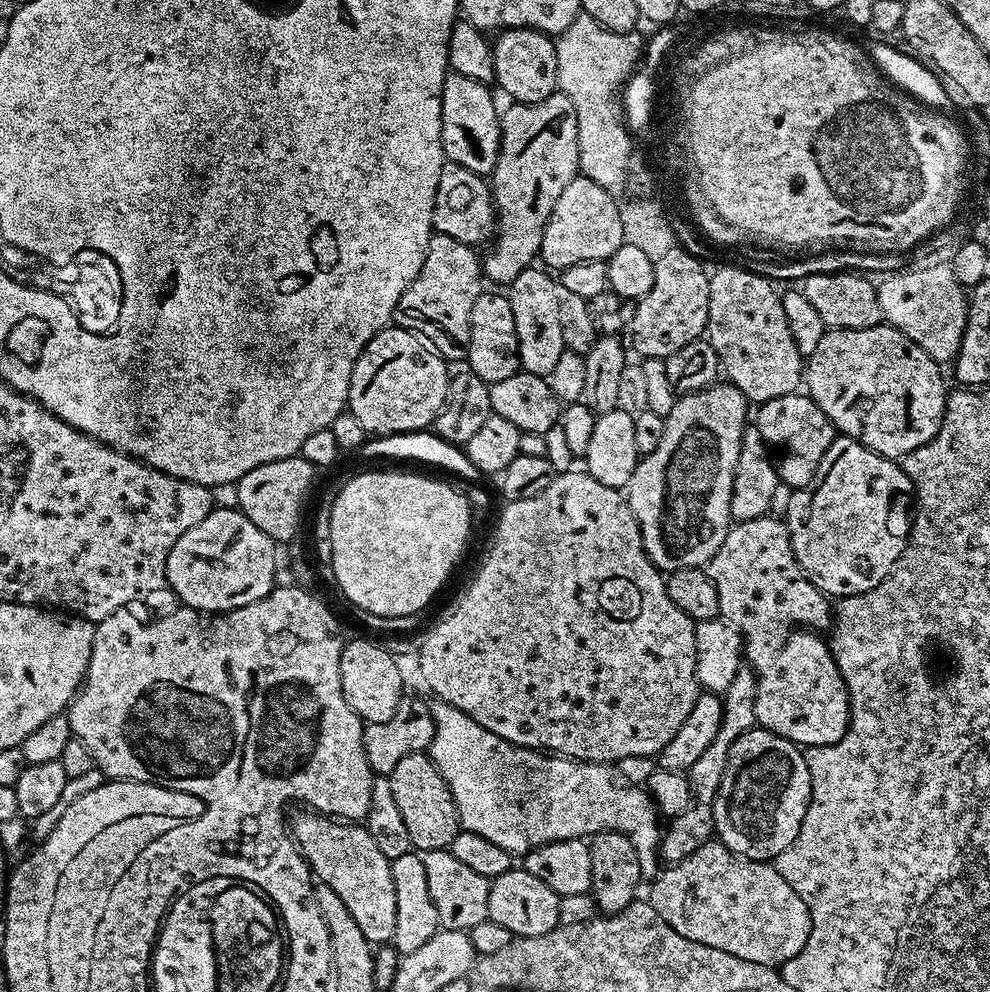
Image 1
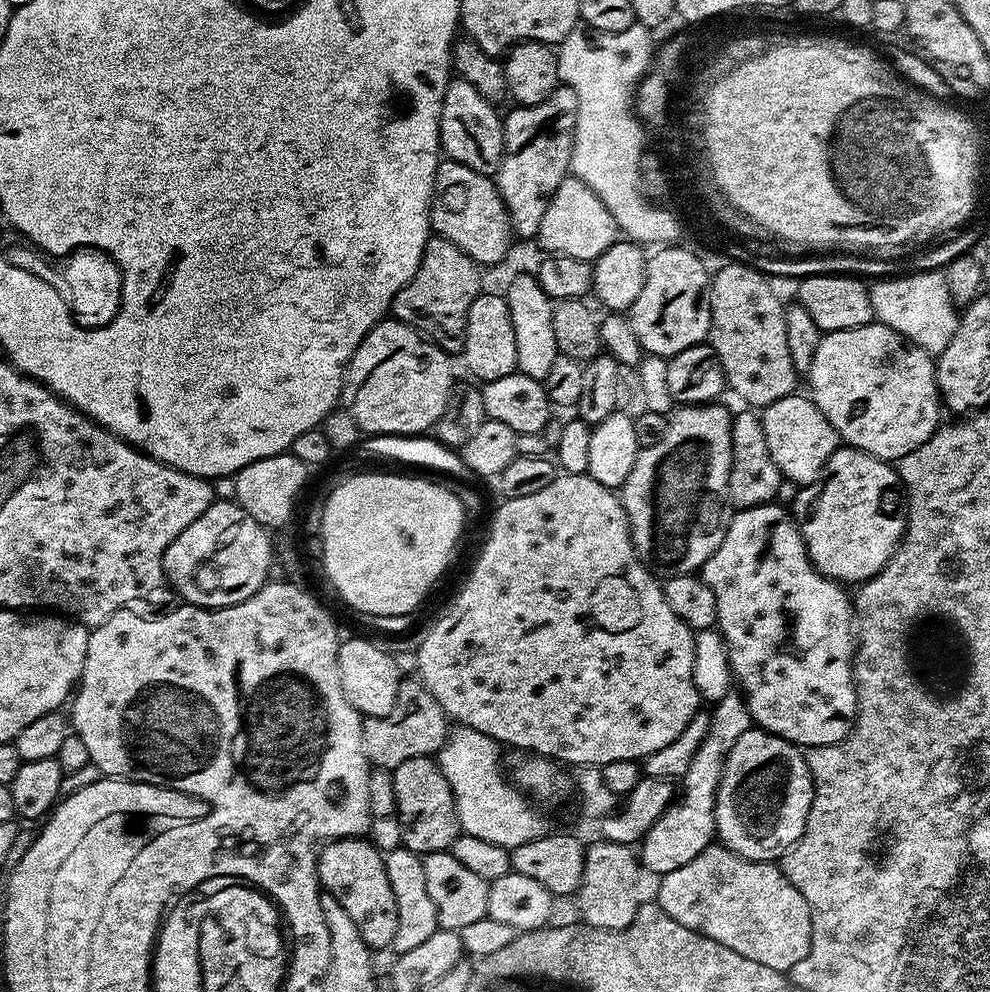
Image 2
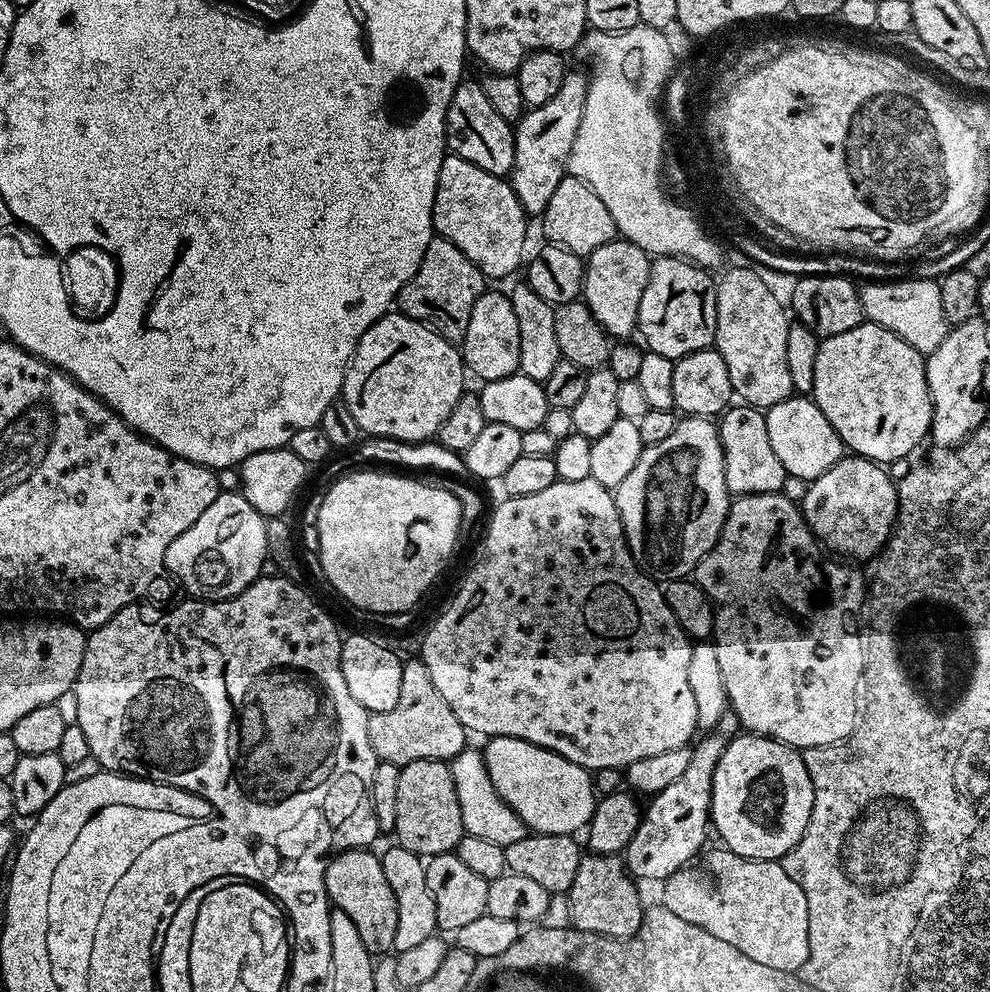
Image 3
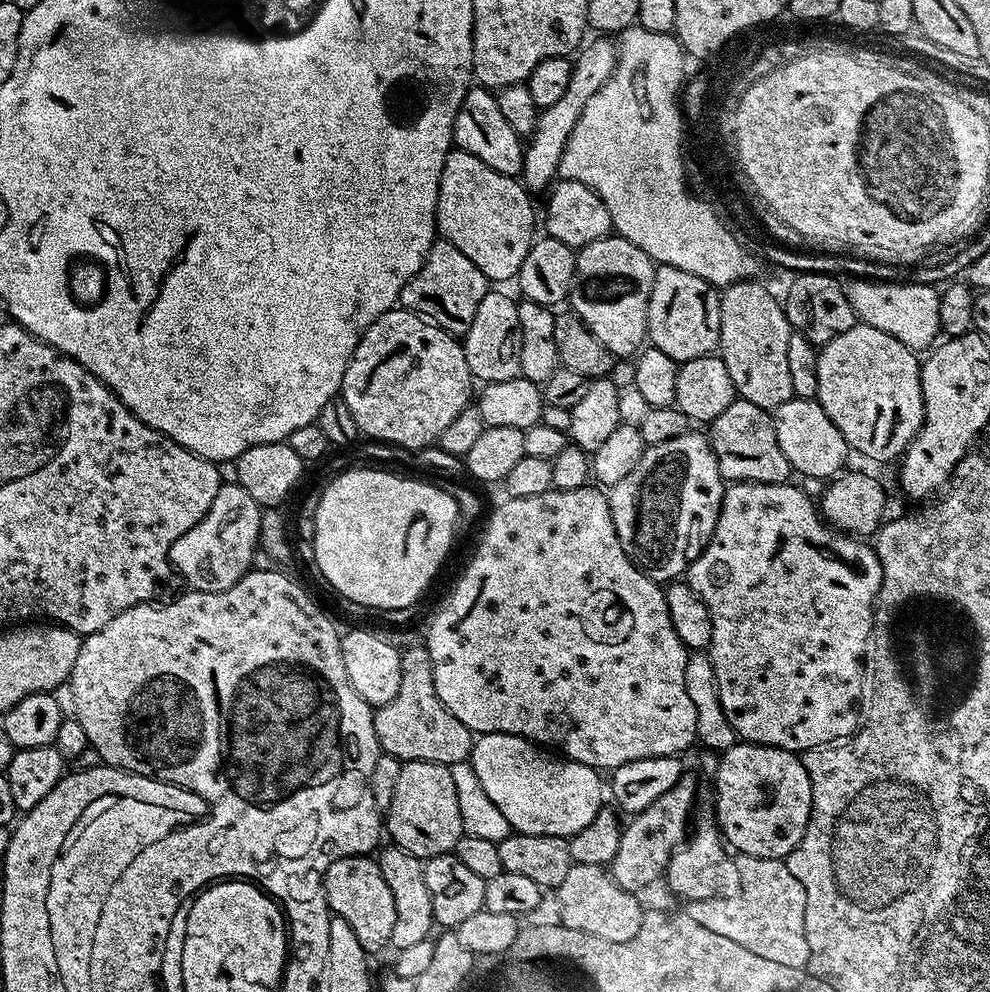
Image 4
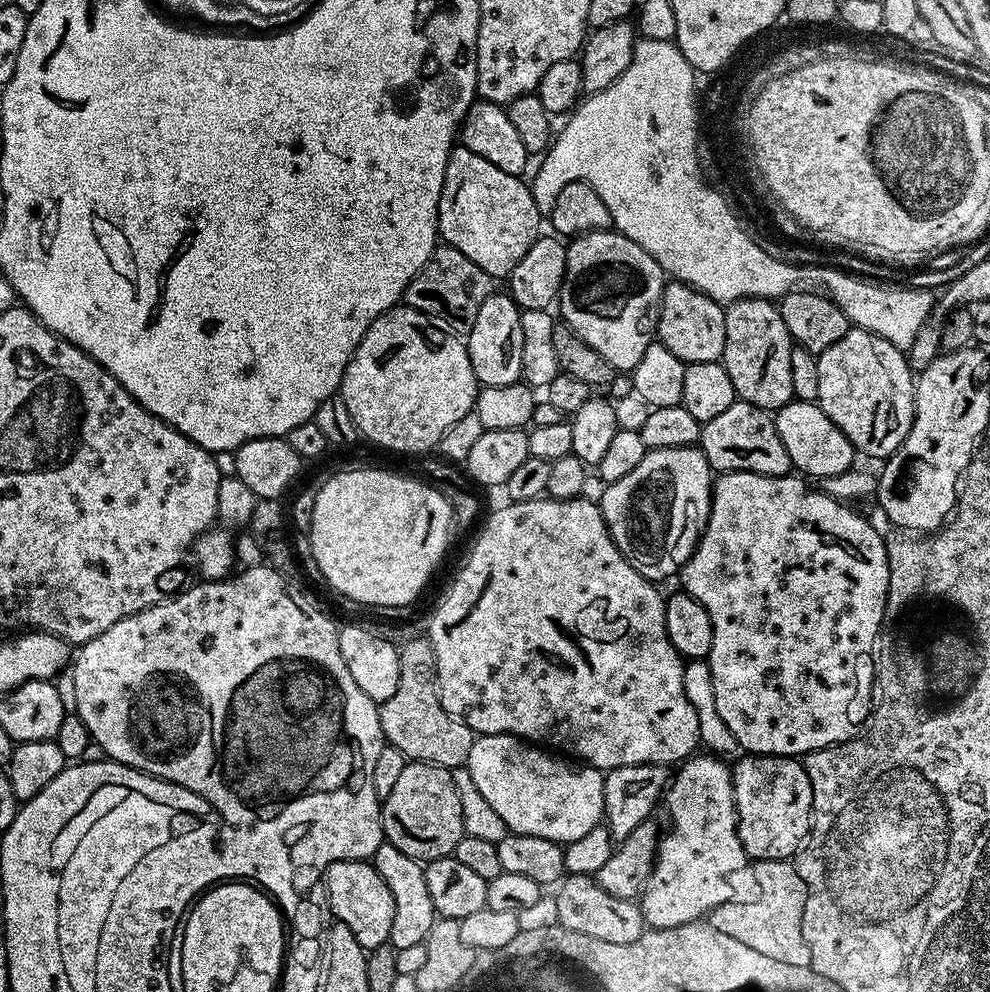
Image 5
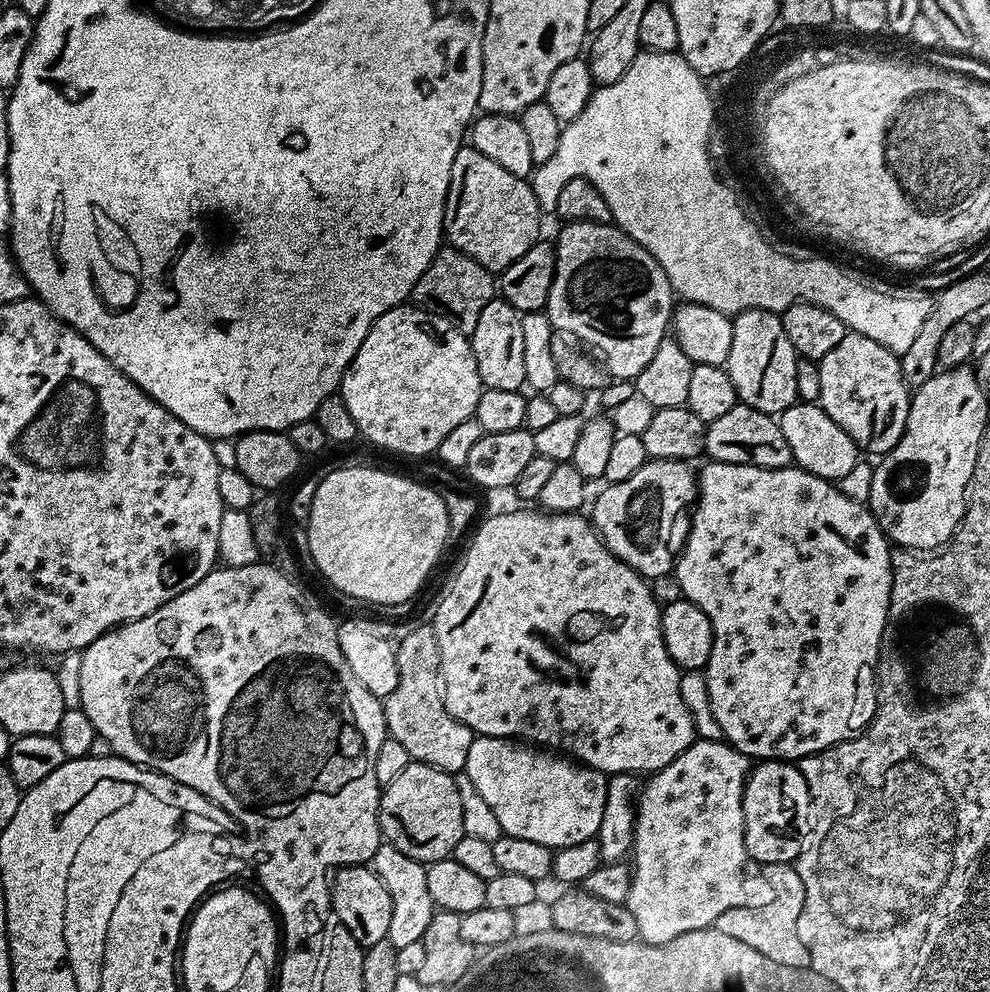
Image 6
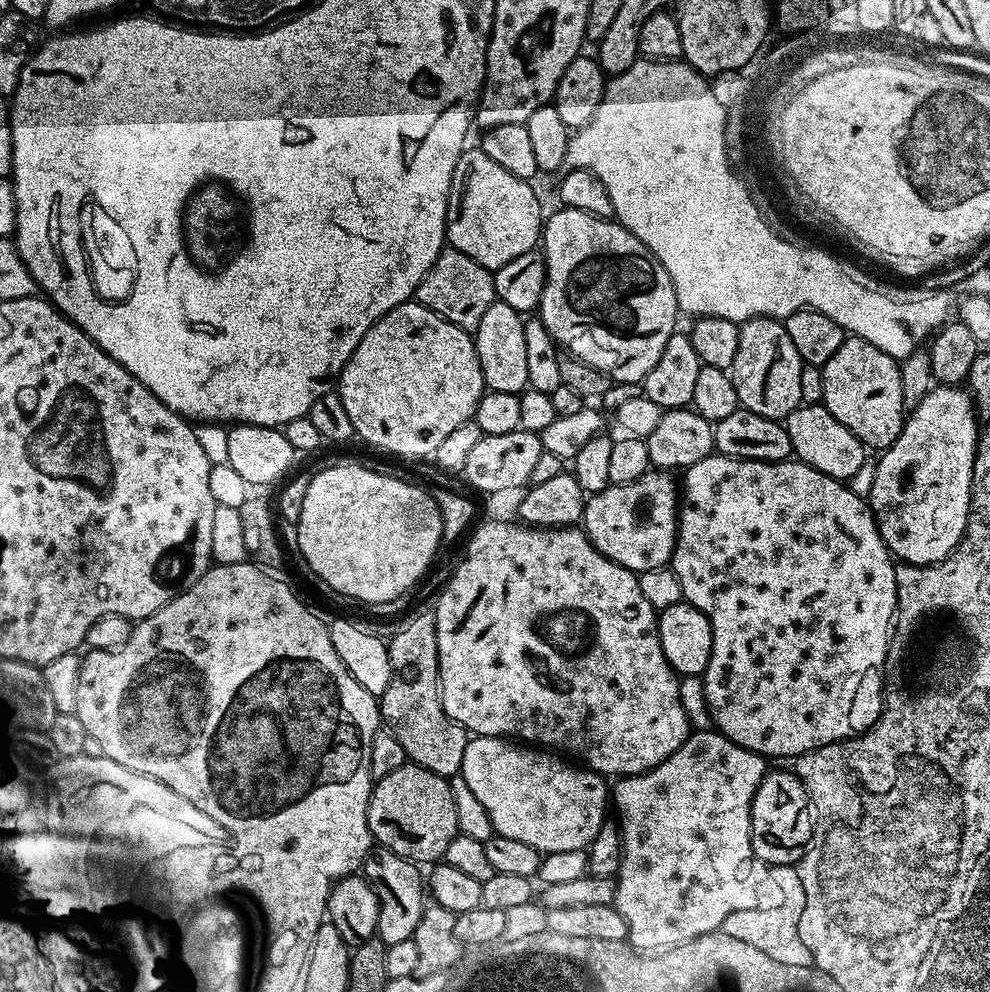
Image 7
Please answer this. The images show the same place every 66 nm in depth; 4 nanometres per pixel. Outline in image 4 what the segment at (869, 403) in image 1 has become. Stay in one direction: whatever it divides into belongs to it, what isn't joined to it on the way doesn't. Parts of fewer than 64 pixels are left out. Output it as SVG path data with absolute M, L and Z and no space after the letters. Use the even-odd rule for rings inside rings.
M858 322L850 330L846 330L846 334L838 334L838 338L834 338L829 344L823 345L818 352L818 390L816 391L816 399L826 410L826 414L830 414L830 418L834 422L834 426L838 426L838 430L842 430L842 434L846 438L849 449L853 453L861 452L868 460L892 460L903 457L905 450L911 444L912 439L919 432L920 427L924 425L924 399L922 398L922 386L920 385L920 369L921 361L916 361L917 353L911 348L907 348L902 342L898 342L898 338L894 338L890 334L886 334L882 330L878 330L874 326Z

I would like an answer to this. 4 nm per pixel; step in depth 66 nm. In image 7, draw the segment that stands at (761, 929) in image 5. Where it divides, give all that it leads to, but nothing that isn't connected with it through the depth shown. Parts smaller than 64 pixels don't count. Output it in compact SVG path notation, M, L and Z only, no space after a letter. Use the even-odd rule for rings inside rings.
M795 867L783 869L784 877L780 880L780 901L769 908L757 906L750 910L734 910L734 914L726 917L719 931L730 934L738 942L746 942L762 950L769 958L778 962L786 962L786 966L807 966L812 964L810 950L802 943L798 934L798 922L802 918L802 906L806 906L806 890L802 890L802 878Z

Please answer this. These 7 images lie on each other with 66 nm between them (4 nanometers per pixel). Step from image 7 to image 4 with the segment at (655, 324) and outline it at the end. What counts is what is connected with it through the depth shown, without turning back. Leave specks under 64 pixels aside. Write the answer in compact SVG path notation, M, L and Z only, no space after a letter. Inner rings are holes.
M609 234L590 242L586 247L576 252L576 269L572 279L572 290L568 293L567 303L571 311L610 350L613 357L635 357L641 351L648 334L648 303L650 302L650 290L654 286L654 274L657 265L634 242L630 242L625 236Z

